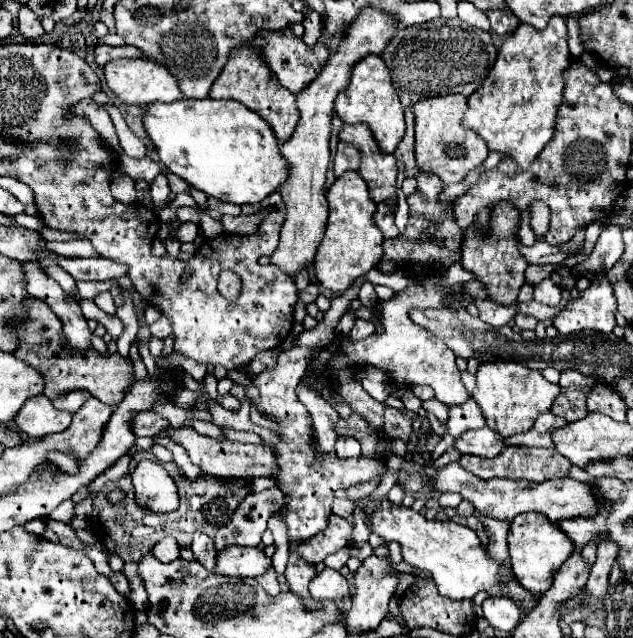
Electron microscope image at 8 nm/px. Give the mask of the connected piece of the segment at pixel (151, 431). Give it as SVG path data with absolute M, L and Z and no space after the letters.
M139 412L131 424L135 436L157 436L167 426L169 426L169 422L163 420L161 416L157 416L155 412Z

